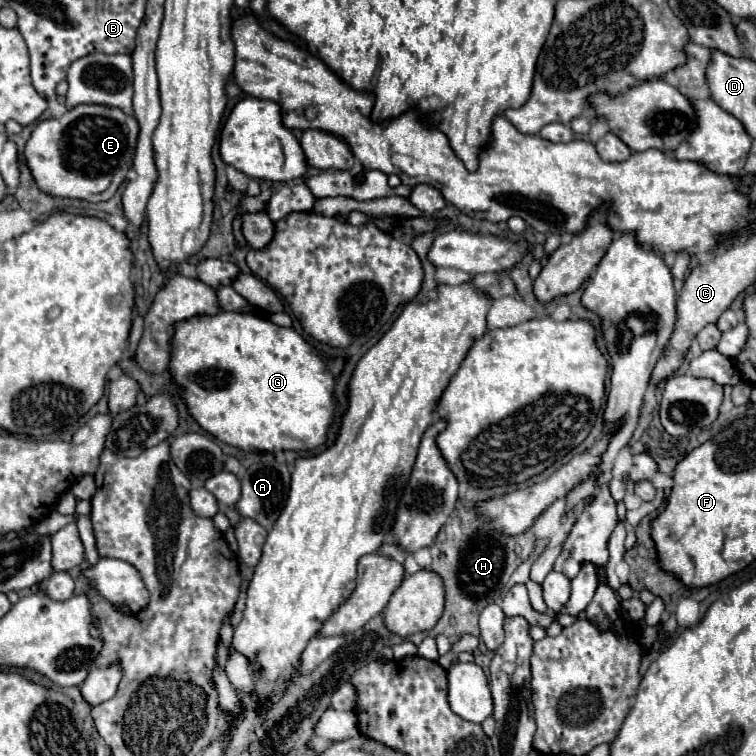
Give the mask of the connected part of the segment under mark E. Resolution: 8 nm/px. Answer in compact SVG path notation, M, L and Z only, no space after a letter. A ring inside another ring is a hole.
M80 104L68 110L62 118L42 120L26 144L26 162L36 176L36 182L50 196L80 198L88 202L102 202L114 196L114 180L126 178L132 166L138 122L134 116L124 114L120 108L102 104Z

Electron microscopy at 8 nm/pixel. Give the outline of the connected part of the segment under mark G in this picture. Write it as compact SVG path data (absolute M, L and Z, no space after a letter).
M220 312L216 316L196 316L192 320L184 320L176 324L176 336L172 342L172 360L170 360L170 374L174 380L180 380L184 384L184 402L188 406L188 412L196 418L196 422L216 436L218 440L236 446L244 452L276 452L276 450L296 450L296 452L310 452L318 446L322 446L328 440L328 430L334 422L334 410L336 410L336 398L334 398L334 376L326 368L326 362L316 354L314 346L310 346L294 328L282 328L272 324L270 320L258 318L254 314L240 314L240 312Z

